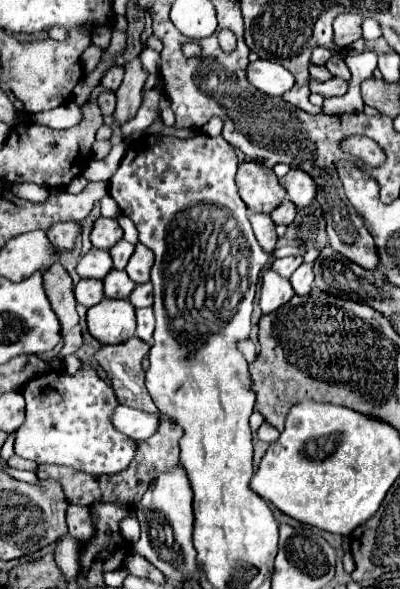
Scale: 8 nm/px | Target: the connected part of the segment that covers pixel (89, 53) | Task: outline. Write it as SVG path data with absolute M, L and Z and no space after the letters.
M90 44L90 46L81 55L81 64L85 74L91 73L101 61L102 49Z

